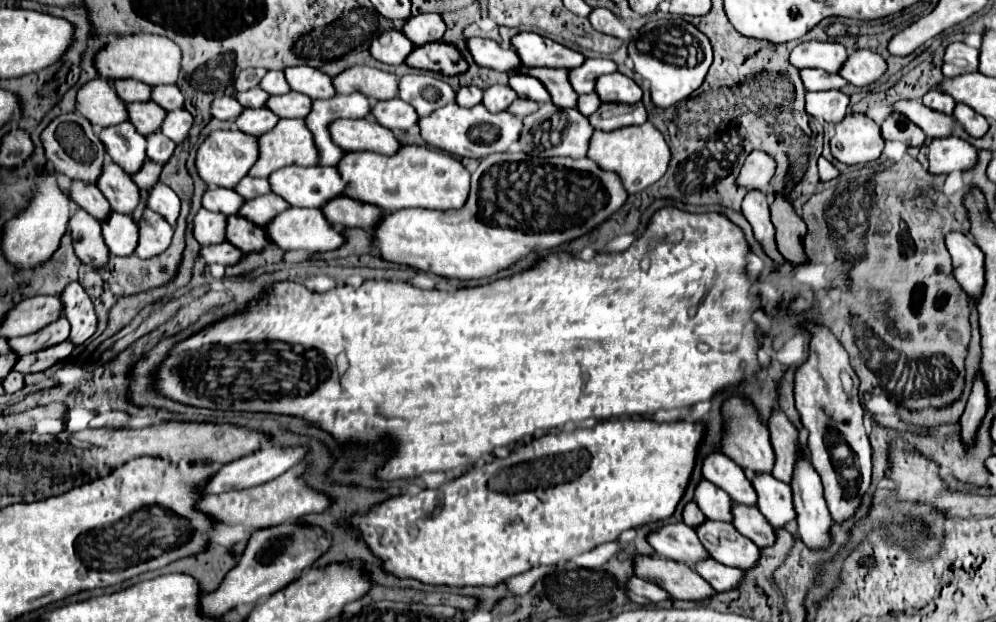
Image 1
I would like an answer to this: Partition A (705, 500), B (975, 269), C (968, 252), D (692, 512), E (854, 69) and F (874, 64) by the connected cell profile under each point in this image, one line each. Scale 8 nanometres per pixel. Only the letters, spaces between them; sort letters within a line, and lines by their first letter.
A
B C
D
E F

